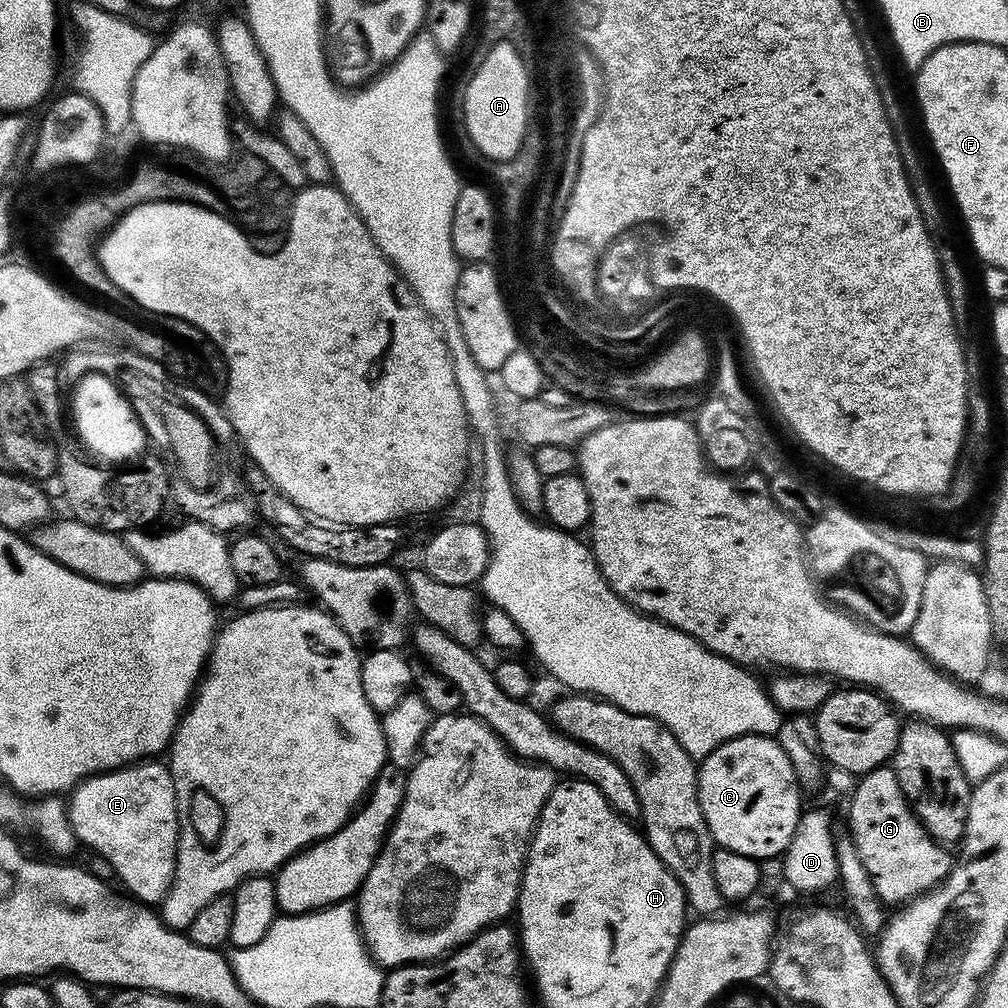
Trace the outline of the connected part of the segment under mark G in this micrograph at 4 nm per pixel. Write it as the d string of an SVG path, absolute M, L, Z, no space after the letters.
M891 766L865 772L857 779L848 801L850 838L862 862L866 862L874 890L885 906L903 906L938 887L950 875L954 856L920 823Z

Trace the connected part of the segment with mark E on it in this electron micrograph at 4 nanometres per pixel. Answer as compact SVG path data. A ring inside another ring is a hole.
M149 758L139 764L129 764L126 768L116 768L113 772L100 772L96 776L89 776L87 780L81 780L71 789L71 796L72 800L67 801L68 817L77 841L83 847L85 844L93 848L116 871L117 878L129 888L127 891L139 903L159 905L172 885L176 869L176 843L180 833L174 778L167 763Z

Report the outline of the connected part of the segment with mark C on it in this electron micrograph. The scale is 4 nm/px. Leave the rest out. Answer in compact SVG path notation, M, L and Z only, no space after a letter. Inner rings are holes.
M739 736L718 746L699 761L696 774L698 802L706 818L713 841L726 850L738 850L738 854L752 856L755 860L767 860L770 856L785 853L796 834L802 813L800 791L802 785L796 778L796 767L771 736Z

